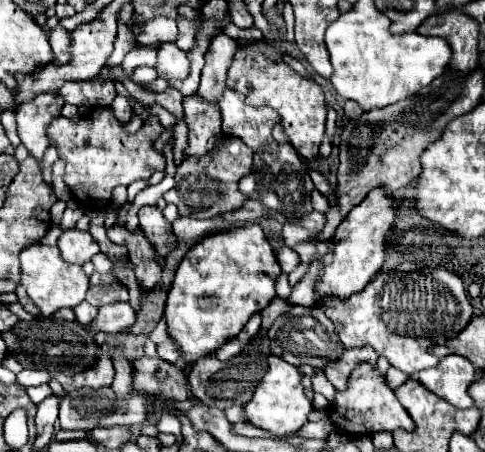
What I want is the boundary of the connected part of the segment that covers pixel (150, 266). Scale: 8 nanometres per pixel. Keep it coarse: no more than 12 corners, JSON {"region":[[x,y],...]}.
{"region":[[108,228],[114,244],[128,248],[142,292],[160,284],[162,268],[140,230]]}

